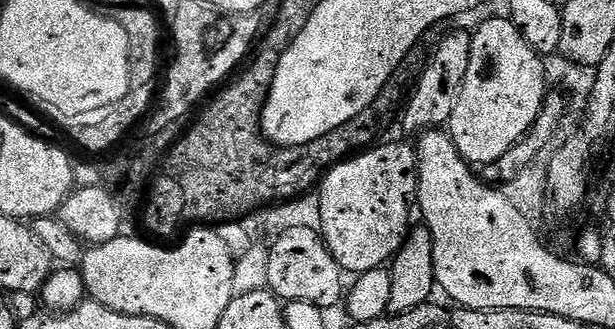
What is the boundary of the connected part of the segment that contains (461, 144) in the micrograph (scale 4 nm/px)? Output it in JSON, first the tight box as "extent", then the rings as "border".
{"extent":[449,18,549,166],"border":[[[487,18],[476,28],[479,29],[474,29],[471,37],[469,71],[465,74],[461,98],[457,98],[457,110],[453,110],[449,121],[449,135],[468,164],[495,166],[498,165],[499,159],[509,154],[511,147],[535,124],[543,99],[549,91],[547,68],[543,65],[546,64],[544,57],[538,56],[533,46],[529,46],[529,42],[521,38],[521,30],[513,26],[511,19],[490,20]]]}

